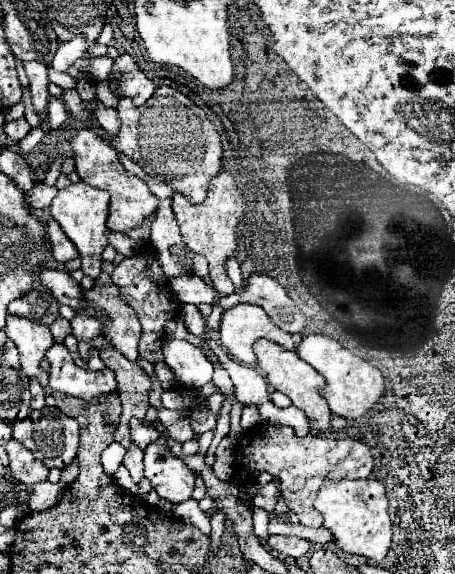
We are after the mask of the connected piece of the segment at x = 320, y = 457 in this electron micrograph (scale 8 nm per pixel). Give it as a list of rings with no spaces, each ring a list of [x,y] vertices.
[[[256,425],[248,429],[238,447],[238,469],[236,479],[240,483],[248,481],[248,473],[272,473],[280,479],[282,497],[286,505],[298,515],[302,525],[320,527],[322,521],[316,521],[316,509],[312,507],[318,489],[324,479],[366,479],[374,469],[374,459],[370,449],[356,439],[328,439],[318,435],[308,435],[304,439],[296,437],[292,427],[274,427],[274,425]]]

